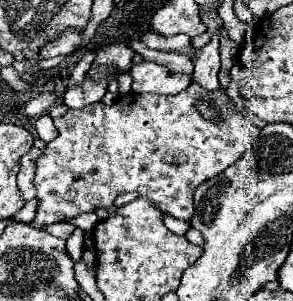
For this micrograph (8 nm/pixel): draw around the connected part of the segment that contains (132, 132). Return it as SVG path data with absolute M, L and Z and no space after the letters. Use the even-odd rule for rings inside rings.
M192 83L186 91L166 97L154 93L130 93L120 97L114 105L106 107L102 103L94 103L82 109L68 109L66 115L54 121L58 129L58 137L50 141L42 149L42 157L36 159L36 175L34 185L38 189L38 213L30 223L36 229L44 225L58 223L64 217L76 217L80 213L92 213L96 207L112 207L114 199L122 193L136 191L140 197L150 197L156 207L162 207L164 213L190 221L194 215L194 191L208 179L222 173L226 167L236 163L260 135L260 127L252 121L248 113L236 111L230 97L224 89L208 91L198 83ZM196 97L216 97L216 107L220 111L220 123L210 123L202 119L196 111Z

